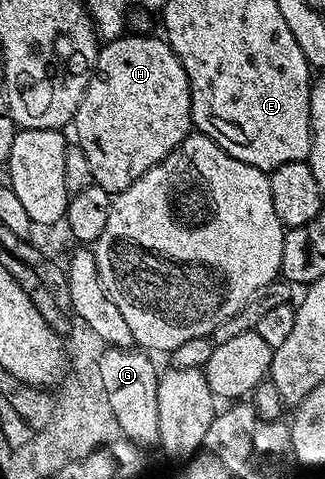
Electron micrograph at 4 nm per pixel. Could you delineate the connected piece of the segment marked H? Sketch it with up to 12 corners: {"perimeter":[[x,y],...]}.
{"perimeter":[[166,38],[99,48],[73,120],[92,184],[129,189],[192,134]]}

